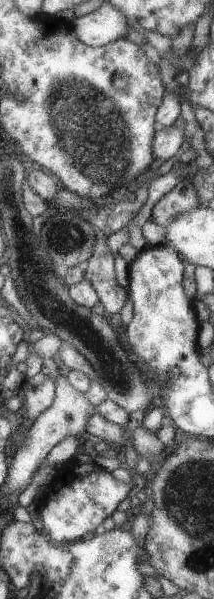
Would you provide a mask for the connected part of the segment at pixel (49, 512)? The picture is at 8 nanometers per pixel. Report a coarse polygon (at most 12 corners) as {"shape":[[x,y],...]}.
{"shape":[[60,465],[37,506],[50,545],[93,532],[133,485]]}

